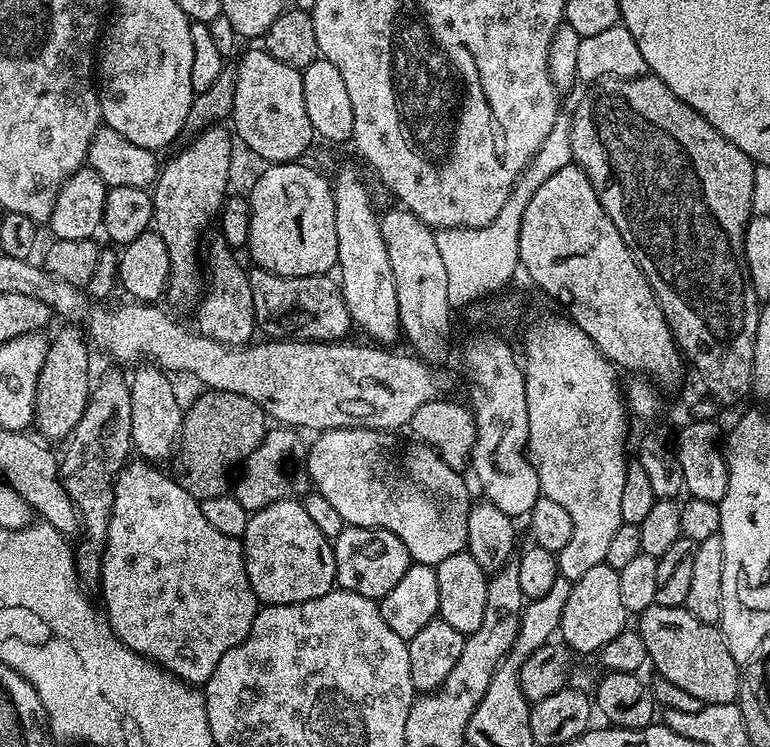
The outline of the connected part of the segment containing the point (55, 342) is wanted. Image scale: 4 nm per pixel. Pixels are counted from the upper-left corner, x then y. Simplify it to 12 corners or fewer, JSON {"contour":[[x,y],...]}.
{"contour":[[83,329],[49,341],[34,421],[49,441],[71,437],[92,385]]}

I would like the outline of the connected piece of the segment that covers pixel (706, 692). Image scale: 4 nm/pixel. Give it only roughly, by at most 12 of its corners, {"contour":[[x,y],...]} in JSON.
{"contour":[[683,606],[639,613],[659,679],[737,703],[742,668]]}

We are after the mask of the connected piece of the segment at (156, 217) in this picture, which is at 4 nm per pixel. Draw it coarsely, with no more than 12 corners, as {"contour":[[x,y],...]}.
{"contour":[[213,126],[156,177],[154,231],[168,288],[197,295],[200,232],[229,195],[232,140]]}

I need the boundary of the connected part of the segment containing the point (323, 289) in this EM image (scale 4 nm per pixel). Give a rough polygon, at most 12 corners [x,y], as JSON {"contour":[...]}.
{"contour":[[248,272],[257,325],[340,342],[352,316],[331,275]]}

